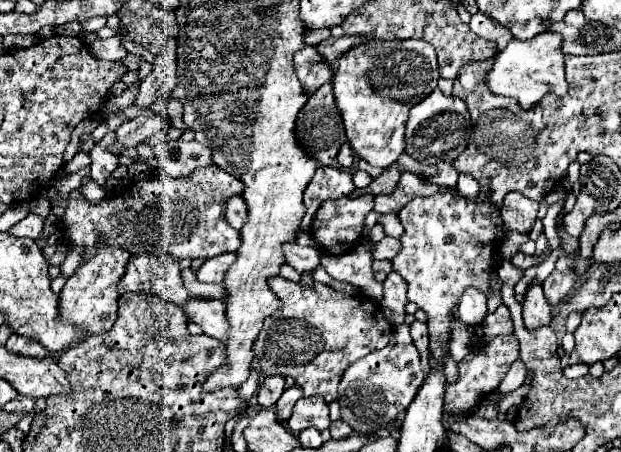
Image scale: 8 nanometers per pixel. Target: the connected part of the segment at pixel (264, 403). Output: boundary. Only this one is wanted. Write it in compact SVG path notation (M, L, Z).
M281 375L265 377L263 383L257 389L257 403L261 407L269 409L269 407L273 407L279 401L283 391L285 391L285 377L281 377Z

